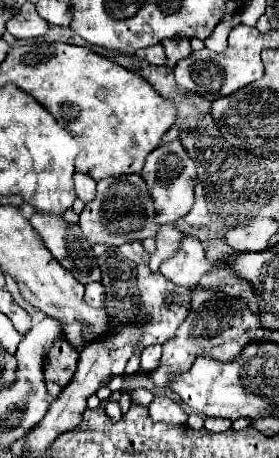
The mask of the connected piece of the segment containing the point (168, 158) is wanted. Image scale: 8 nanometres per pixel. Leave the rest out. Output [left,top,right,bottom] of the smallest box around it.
[140,138,196,224]

